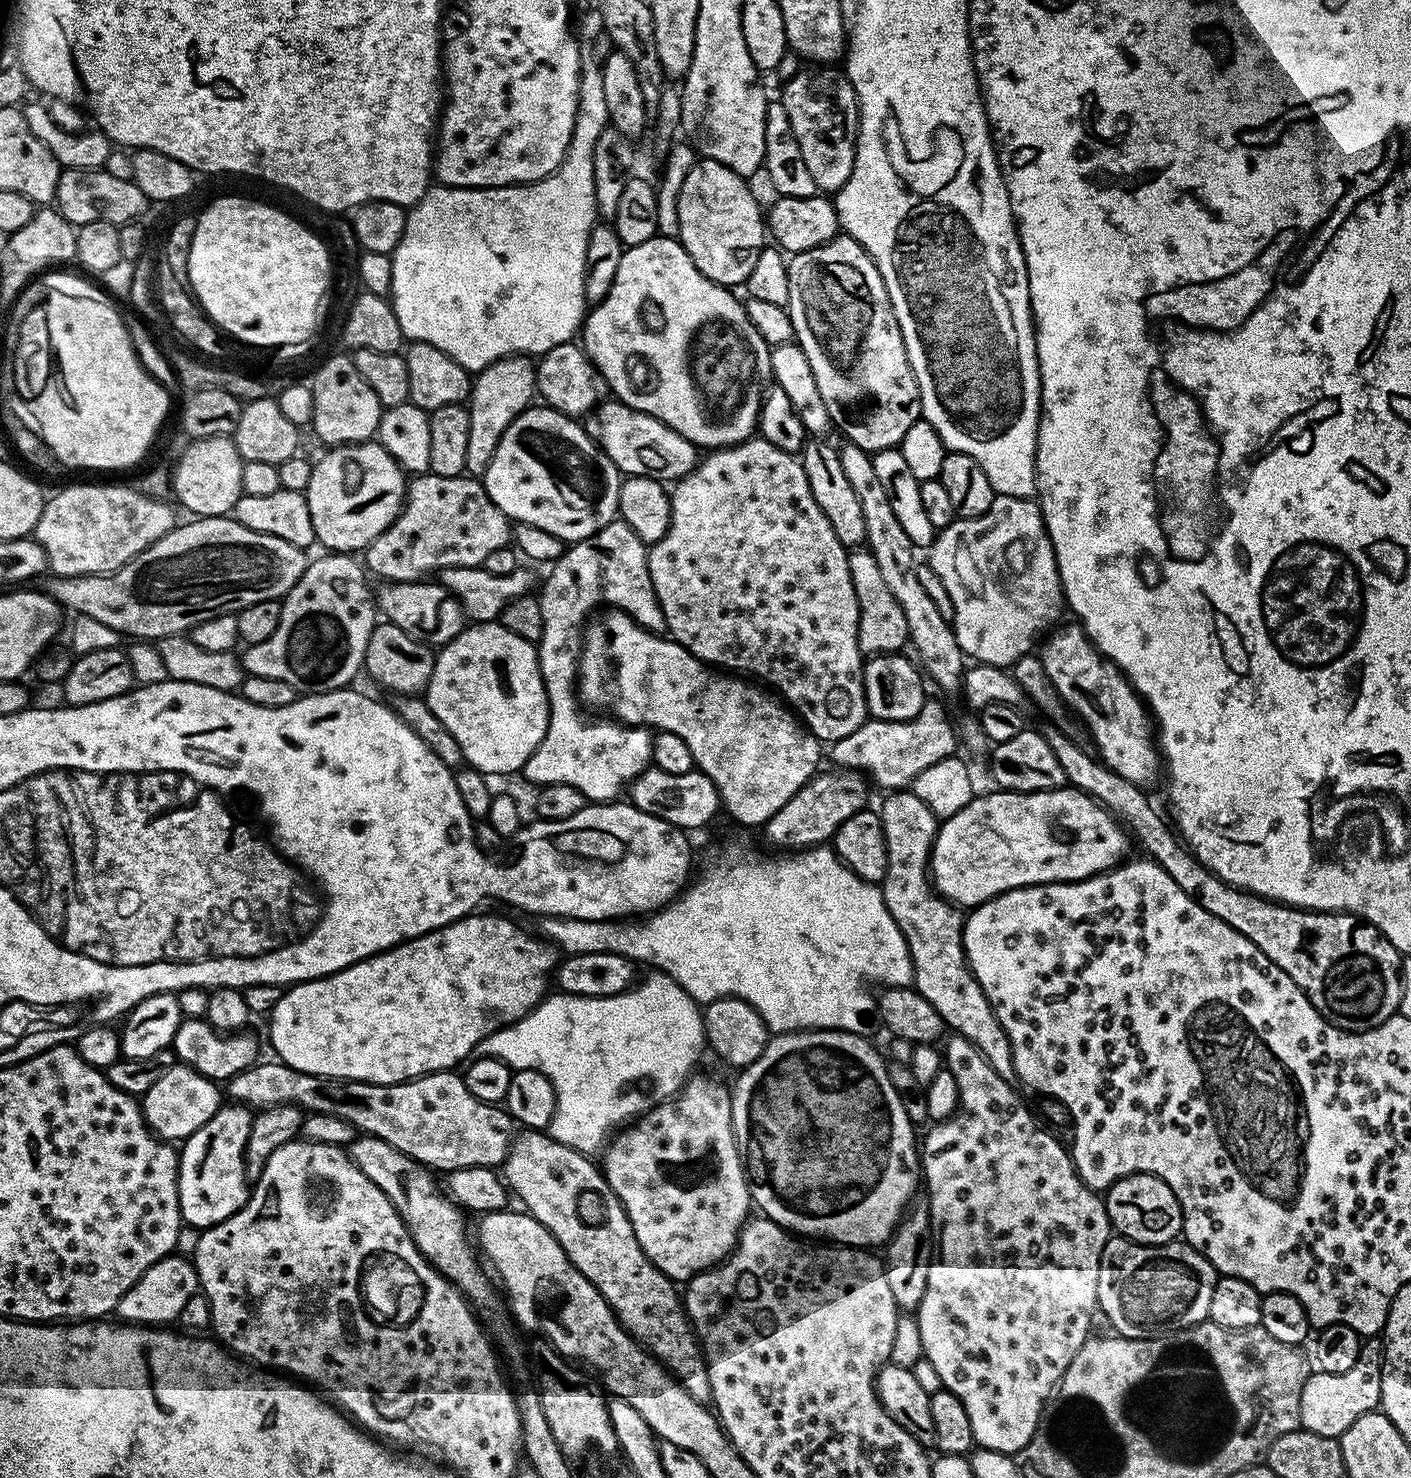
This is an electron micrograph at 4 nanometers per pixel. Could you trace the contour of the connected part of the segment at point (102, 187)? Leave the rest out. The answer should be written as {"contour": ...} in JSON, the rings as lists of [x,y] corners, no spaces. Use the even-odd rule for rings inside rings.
{"contour":[[[64,168],[58,178],[55,207],[73,224],[79,226],[86,222],[110,222],[117,226],[131,224],[141,219],[144,207],[150,201],[144,197],[142,190],[131,180],[113,178],[103,170],[91,168]]]}

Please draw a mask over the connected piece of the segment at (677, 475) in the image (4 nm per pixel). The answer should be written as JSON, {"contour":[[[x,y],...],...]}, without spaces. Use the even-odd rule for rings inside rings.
{"contour":[[[601,403],[588,413],[583,421],[584,431],[600,445],[625,477],[645,476],[661,482],[675,482],[696,469],[698,449],[682,438],[682,434],[650,414],[634,410],[629,404],[608,403]]]}

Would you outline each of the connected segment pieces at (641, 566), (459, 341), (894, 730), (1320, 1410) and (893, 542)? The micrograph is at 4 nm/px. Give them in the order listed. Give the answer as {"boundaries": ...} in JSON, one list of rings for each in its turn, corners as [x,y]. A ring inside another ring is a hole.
{"boundaries":[[[[617,518],[610,521],[605,528],[597,530],[593,536],[575,541],[558,559],[551,561],[549,568],[552,569],[549,570],[540,592],[538,588],[538,599],[542,606],[542,638],[538,641],[538,655],[542,682],[548,699],[548,729],[532,757],[525,762],[522,776],[530,783],[536,784],[535,786],[574,786],[574,790],[582,790],[584,799],[588,802],[612,802],[619,797],[616,795],[623,788],[625,791],[626,786],[637,780],[652,764],[653,733],[643,726],[621,724],[612,718],[591,720],[590,717],[584,716],[585,709],[578,699],[582,625],[589,619],[588,611],[591,608],[600,610],[607,606],[609,609],[625,612],[631,620],[635,620],[650,632],[660,634],[665,631],[662,606],[650,582],[648,548],[638,538],[638,534],[630,530],[628,524]]],[[[584,46],[580,50],[580,98],[576,126],[568,152],[560,167],[542,180],[534,180],[531,184],[508,184],[504,188],[446,188],[429,187],[427,194],[420,201],[411,205],[408,221],[404,227],[404,237],[396,247],[392,257],[392,291],[390,303],[398,318],[398,326],[402,326],[405,341],[418,344],[429,344],[454,358],[469,373],[478,374],[495,360],[504,356],[517,354],[543,354],[554,346],[569,343],[572,336],[581,331],[586,319],[586,301],[584,298],[584,263],[586,262],[586,242],[590,238],[590,230],[597,223],[598,213],[594,198],[594,146],[602,134],[602,130],[610,127],[606,110],[606,93],[602,87],[601,57],[595,47]]],[[[925,699],[922,710],[912,720],[865,719],[854,734],[831,741],[826,756],[840,770],[855,770],[863,774],[873,785],[883,790],[904,790],[922,770],[930,770],[938,762],[955,757],[958,748],[958,728],[948,717],[940,700]]],[[[1368,1338],[1361,1343],[1358,1362],[1354,1362],[1346,1374],[1309,1375],[1301,1388],[1299,1427],[1314,1434],[1340,1437],[1346,1430],[1350,1430],[1350,1426],[1354,1426],[1354,1422],[1358,1422],[1358,1418],[1362,1418],[1362,1414],[1380,1408],[1383,1369],[1384,1345],[1379,1339]]],[[[851,442],[839,445],[838,451],[842,470],[846,473],[850,486],[854,486],[858,502],[862,502],[862,518],[866,518],[864,539],[873,558],[878,562],[878,568],[882,570],[882,578],[886,578],[886,586],[890,586],[890,592],[894,594],[894,598],[898,598],[898,606],[902,606],[902,614],[906,614],[908,638],[919,651],[921,659],[919,667],[926,673],[927,679],[931,683],[933,680],[942,691],[959,693],[966,671],[965,654],[958,646],[958,638],[950,621],[938,614],[938,606],[934,606],[930,594],[926,594],[922,582],[918,582],[918,560],[917,557],[912,557],[914,545],[910,538],[906,538],[906,530],[902,530],[898,518],[894,518],[890,498],[886,498],[886,489],[882,487],[882,481],[874,470],[871,455]]]]}

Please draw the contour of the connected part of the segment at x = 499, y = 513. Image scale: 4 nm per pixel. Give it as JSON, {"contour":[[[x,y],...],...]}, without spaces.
{"contour":[[[416,474],[407,481],[404,507],[390,527],[378,534],[363,549],[363,563],[367,571],[372,572],[384,582],[410,582],[421,579],[420,572],[439,574],[446,568],[479,568],[486,562],[486,554],[493,550],[502,550],[510,544],[510,521],[508,516],[488,496],[483,483],[477,477],[469,476],[433,476]]]}

